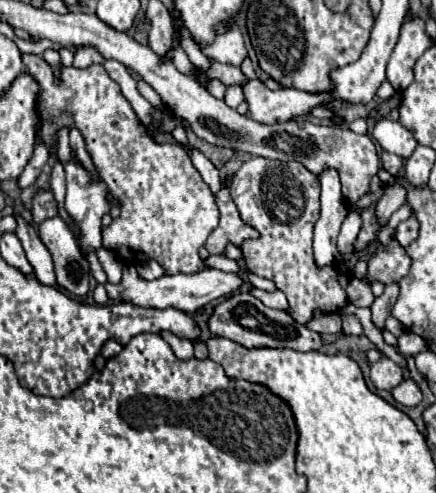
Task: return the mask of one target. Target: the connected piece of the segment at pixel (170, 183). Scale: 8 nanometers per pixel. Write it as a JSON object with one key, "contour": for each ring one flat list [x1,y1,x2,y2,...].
{"contour":[[22,54,22,62,24,62,24,66,26,66,26,70,38,80,38,84,40,84,40,102,38,102,38,108,40,108,40,116,42,116,42,126,40,126,40,138,44,140,44,142,50,142,52,146,56,146,56,132,58,132,58,128,60,126,70,126,72,122,78,126,78,130,82,132,82,136,84,136,84,142,86,142,86,150,88,150,88,154,92,156,92,162,94,162,94,166,96,166,96,170,98,170,98,174,104,178,104,182,108,184,108,188,110,188,110,192,122,202,122,208,120,208,120,218,118,220,114,220,104,232,102,232,102,238,104,238,104,248,106,250,112,250,124,264,140,264,140,262,146,262,146,260,158,260,164,268,166,268,166,274,178,274,178,272,198,272,198,270,202,270,202,260,200,260,200,256,198,256,198,248,206,242,206,238,208,238,208,234,212,232,212,230,216,230,216,226,218,226,218,208,216,208,216,202,214,202,214,196,212,196,212,192,210,192,210,188,202,182,202,178,200,178,200,174,196,172,196,168,192,166,192,162,190,162,190,156,184,152,184,148,180,148,178,144,156,144,150,136,146,136,146,128,144,128,144,124,138,120,138,116,134,114,134,110,132,110,132,106,128,104,128,100,122,96,122,92,120,92,120,86,106,74,106,70,104,70,104,66,102,64,92,64,90,68,84,68,84,70,78,70,78,68,62,68,62,82,60,84,54,84,54,76,52,76,52,70,50,70,50,66,44,62,44,58,42,56,34,56,34,54]]}

